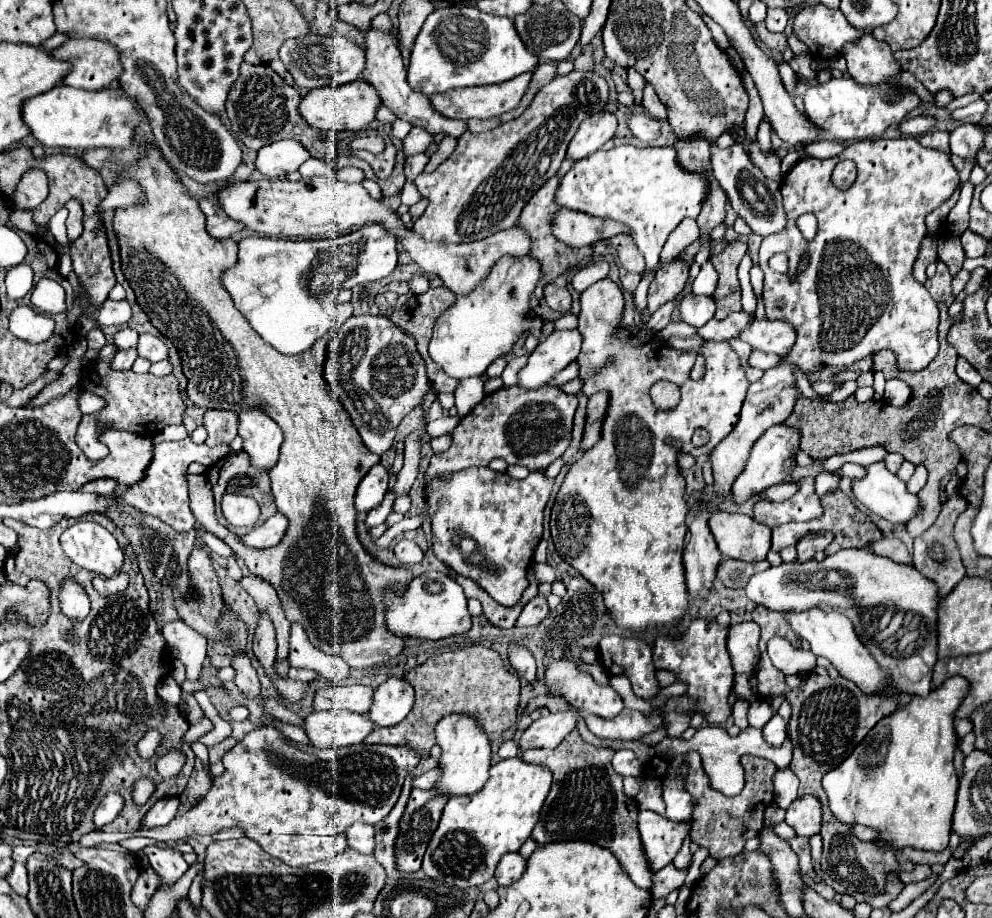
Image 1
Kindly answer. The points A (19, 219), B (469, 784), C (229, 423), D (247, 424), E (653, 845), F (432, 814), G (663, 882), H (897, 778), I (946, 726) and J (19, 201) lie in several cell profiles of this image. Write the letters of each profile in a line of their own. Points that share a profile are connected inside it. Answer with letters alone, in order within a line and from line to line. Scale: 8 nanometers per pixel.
A
B
C
D
E
F
G
H I
J

